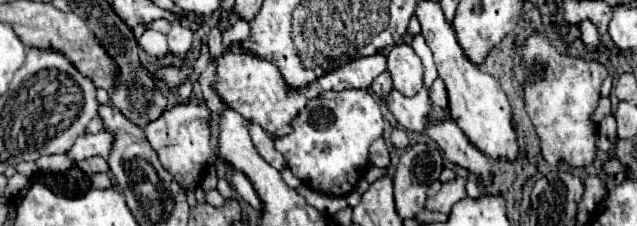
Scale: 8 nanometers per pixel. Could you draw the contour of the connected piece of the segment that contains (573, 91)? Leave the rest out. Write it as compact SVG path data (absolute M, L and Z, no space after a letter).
M533 33L519 47L519 53L523 55L525 65L531 65L535 61L545 65L545 75L525 85L525 109L541 139L541 151L545 161L551 165L559 161L567 161L575 167L591 165L597 149L595 125L591 125L589 115L599 103L599 87L607 77L607 69L593 59L577 59L561 53L541 33Z

